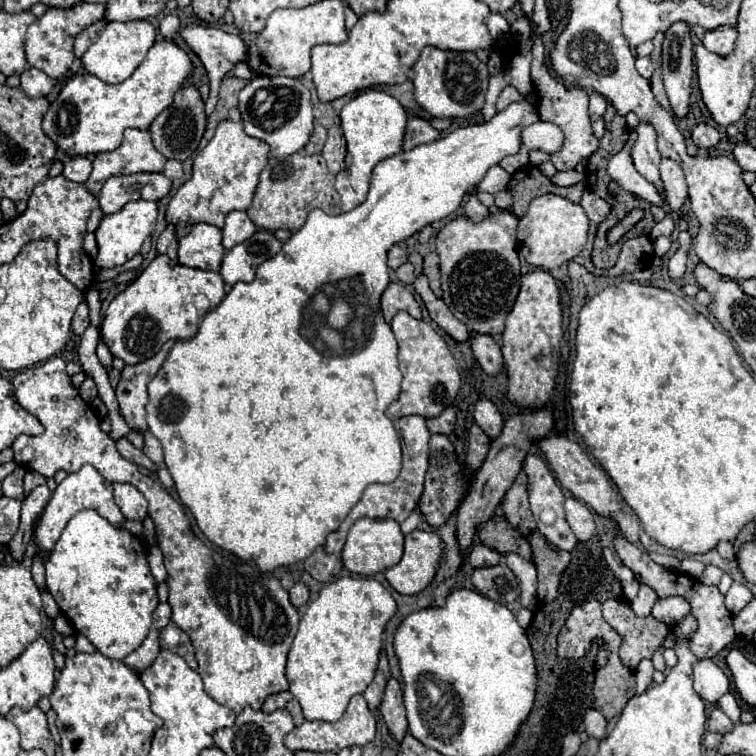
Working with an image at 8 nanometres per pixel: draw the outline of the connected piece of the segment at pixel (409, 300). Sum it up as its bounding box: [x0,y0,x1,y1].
[382,282,422,322]

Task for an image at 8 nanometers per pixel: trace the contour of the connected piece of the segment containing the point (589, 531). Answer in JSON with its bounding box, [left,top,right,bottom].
[566,498,596,542]

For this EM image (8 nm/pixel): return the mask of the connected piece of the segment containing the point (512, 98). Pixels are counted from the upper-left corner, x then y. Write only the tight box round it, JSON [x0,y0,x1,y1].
[496,86,536,110]

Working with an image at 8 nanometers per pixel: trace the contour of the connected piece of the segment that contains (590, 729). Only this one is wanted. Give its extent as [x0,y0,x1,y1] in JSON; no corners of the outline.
[584,710,606,740]

